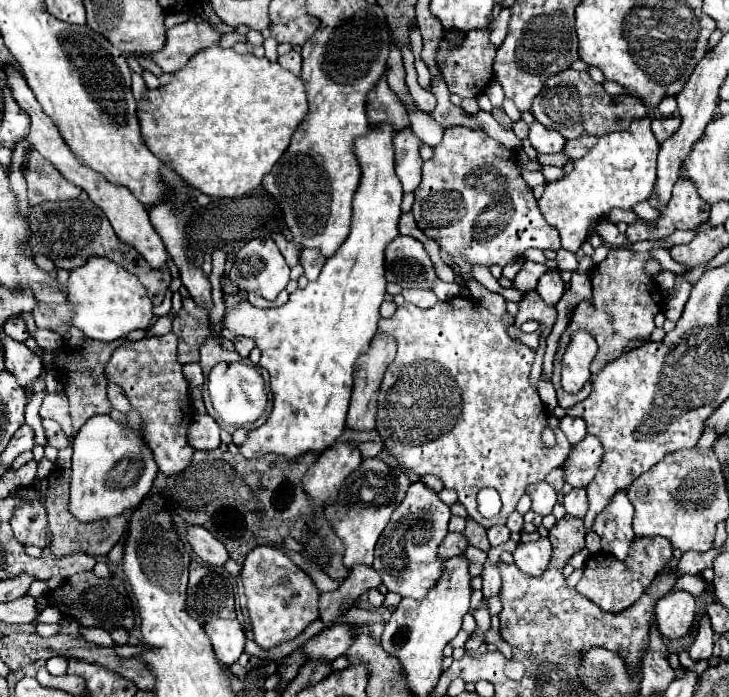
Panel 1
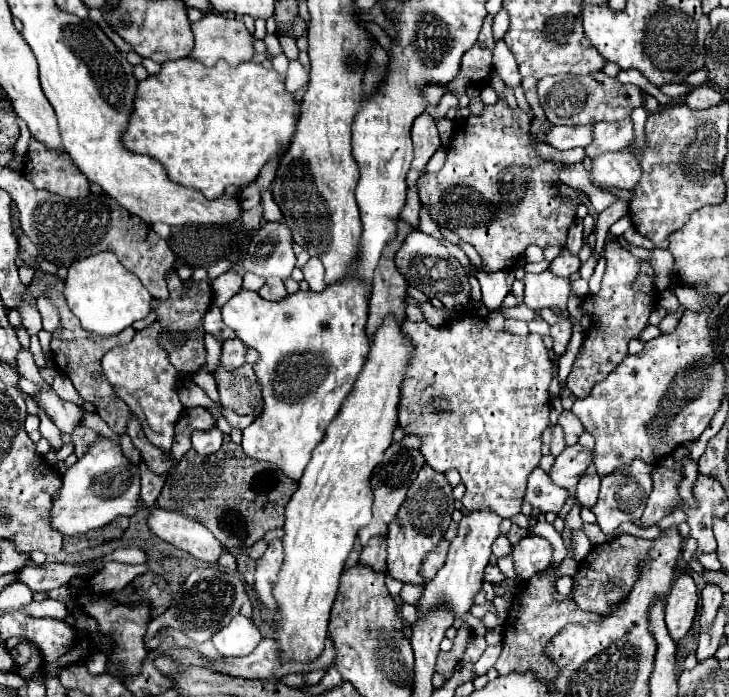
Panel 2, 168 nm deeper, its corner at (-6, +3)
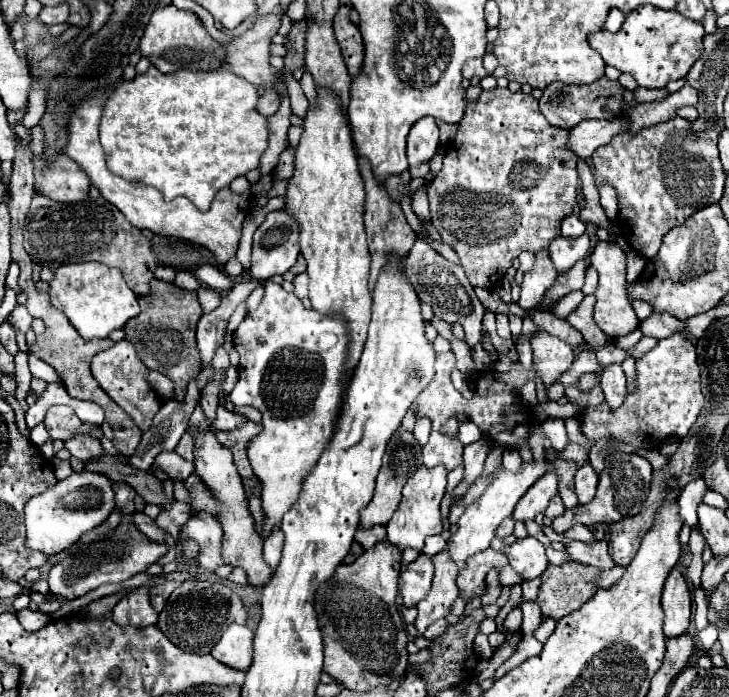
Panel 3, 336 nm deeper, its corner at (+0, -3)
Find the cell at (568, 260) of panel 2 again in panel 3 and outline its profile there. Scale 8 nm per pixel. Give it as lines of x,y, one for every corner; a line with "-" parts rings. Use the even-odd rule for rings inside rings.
583,234
581,238
565,238
557,236
549,244
551,260
557,268
557,272
567,272
577,260
585,258
589,252
589,236

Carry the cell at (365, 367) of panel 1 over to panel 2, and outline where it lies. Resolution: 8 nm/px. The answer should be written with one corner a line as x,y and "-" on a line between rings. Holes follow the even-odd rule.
399,220
399,234
395,240
391,240
391,244
387,244
387,248
383,250
383,258
375,270
373,292
369,298
369,320
365,328
369,342
373,342
373,332
383,324
387,316
395,318
397,322
405,318
407,282
403,276
399,276
393,256
409,232
411,232
411,226

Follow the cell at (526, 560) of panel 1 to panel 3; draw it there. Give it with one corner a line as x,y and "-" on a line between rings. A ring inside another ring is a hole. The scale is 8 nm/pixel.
527,536
525,540
517,540
509,550
507,550
509,564
525,578
533,580
539,578
541,572
547,568
547,556
545,548
537,538

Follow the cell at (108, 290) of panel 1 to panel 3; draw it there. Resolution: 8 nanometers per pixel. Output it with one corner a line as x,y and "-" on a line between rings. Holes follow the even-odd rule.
101,262
65,264
57,268
55,278
49,282
49,296
51,304
69,318
85,340
107,338
109,332
123,328
129,318
139,314
137,296
127,288
121,272

